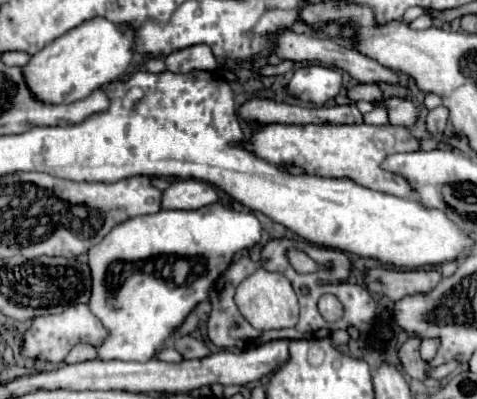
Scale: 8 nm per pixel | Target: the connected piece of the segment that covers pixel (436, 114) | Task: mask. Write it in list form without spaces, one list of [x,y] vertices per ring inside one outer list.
[[[437,107],[437,109],[429,111],[429,115],[425,119],[425,131],[443,133],[447,129],[447,119],[449,119],[449,111],[445,107]]]

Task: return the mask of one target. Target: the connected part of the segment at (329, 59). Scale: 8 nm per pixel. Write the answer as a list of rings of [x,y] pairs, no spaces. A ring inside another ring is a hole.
[[[285,31],[283,35],[279,35],[275,49],[277,49],[277,55],[281,59],[291,59],[291,61],[297,61],[297,63],[319,61],[319,63],[325,63],[325,65],[331,65],[331,67],[347,71],[359,83],[381,83],[381,81],[395,83],[397,81],[395,73],[391,69],[379,65],[375,59],[369,59],[369,57],[365,57],[363,53],[359,53],[355,49],[337,45],[335,39],[321,39],[321,35],[317,35],[317,33],[293,33],[293,31]]]

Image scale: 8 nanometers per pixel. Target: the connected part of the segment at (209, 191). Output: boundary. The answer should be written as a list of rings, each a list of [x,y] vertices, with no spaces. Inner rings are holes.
[[[197,179],[173,181],[161,197],[161,209],[201,209],[219,201],[213,185]]]

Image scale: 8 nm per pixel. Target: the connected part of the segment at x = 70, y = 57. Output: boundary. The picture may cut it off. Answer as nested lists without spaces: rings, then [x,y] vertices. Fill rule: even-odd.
[[[93,17],[35,53],[23,67],[25,81],[33,95],[43,103],[73,103],[117,79],[127,69],[135,53],[133,49],[135,29],[131,25],[117,25],[103,17]]]

